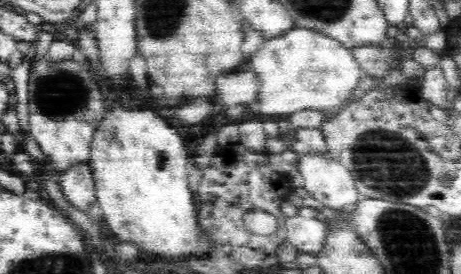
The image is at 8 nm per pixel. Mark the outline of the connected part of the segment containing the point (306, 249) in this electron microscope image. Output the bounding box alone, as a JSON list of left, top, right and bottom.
[285,215,326,255]

